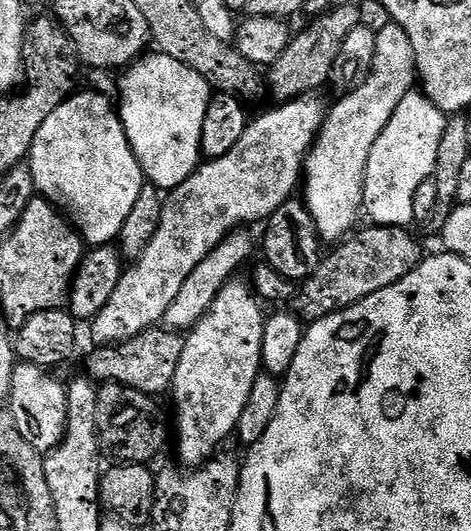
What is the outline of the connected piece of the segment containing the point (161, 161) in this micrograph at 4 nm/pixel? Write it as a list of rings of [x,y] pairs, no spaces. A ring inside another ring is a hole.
[[[149,51],[137,58],[134,63],[120,74],[121,101],[119,112],[125,134],[137,162],[145,173],[148,184],[156,185],[162,191],[177,189],[202,164],[201,136],[203,135],[203,115],[207,115],[211,90],[199,75],[199,71],[191,71],[179,59],[171,59],[160,51]]]

